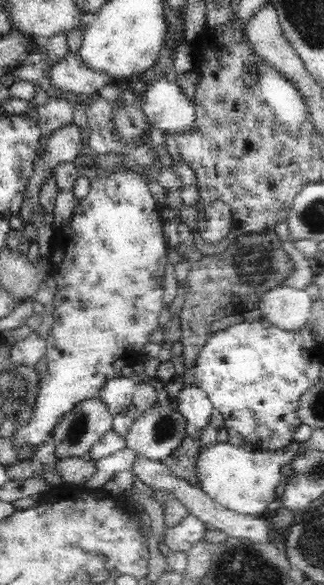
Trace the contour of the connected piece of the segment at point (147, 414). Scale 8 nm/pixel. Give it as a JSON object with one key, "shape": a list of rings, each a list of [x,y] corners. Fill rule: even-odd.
{"shape":[[[157,404],[140,414],[124,438],[127,447],[133,450],[138,458],[144,457],[163,463],[163,460],[167,456],[173,456],[177,452],[177,448],[181,448],[183,440],[191,435],[190,425],[178,409],[169,409]]]}

